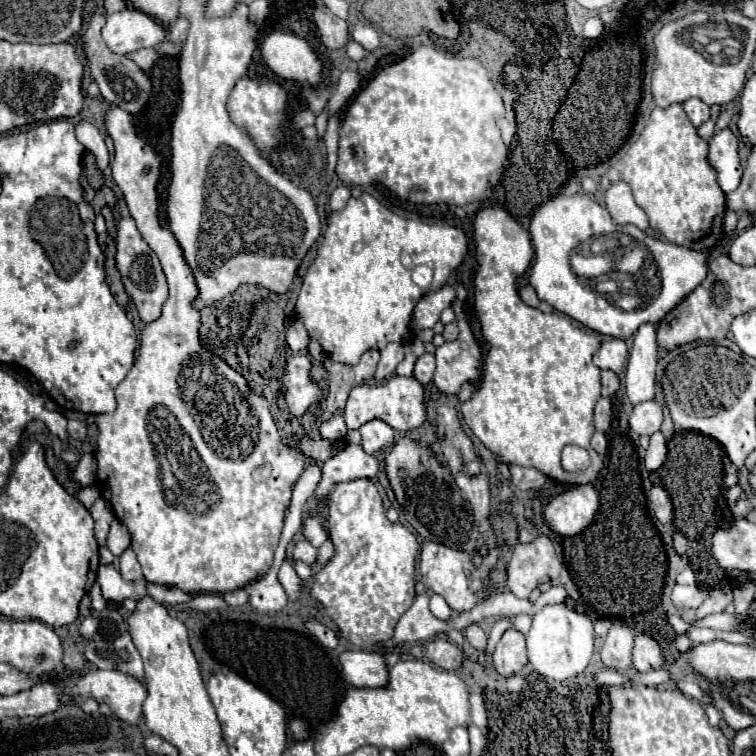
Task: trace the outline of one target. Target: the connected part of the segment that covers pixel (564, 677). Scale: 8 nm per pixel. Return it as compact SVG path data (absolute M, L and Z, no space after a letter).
M567 605L543 607L533 615L533 625L527 633L529 663L547 681L569 681L583 673L589 665L593 657L593 643L593 621L587 615L581 615Z

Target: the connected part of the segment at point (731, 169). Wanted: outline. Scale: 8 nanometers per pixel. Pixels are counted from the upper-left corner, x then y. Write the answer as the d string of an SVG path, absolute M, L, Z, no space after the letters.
M725 127L709 139L709 161L717 169L717 181L725 193L735 191L743 177L743 163L739 157L739 137Z

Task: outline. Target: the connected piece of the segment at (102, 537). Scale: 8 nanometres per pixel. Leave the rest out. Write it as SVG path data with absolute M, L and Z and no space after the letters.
M97 499L95 505L89 509L89 513L95 519L95 539L101 547L105 547L109 525L115 519L115 513L111 511L111 505L105 499Z

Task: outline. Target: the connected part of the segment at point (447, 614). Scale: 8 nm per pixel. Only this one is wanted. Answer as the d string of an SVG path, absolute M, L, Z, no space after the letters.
M431 593L429 609L431 609L431 613L433 613L437 619L443 619L443 621L449 621L449 619L451 619L451 607L447 605L447 601L445 601L441 595Z

